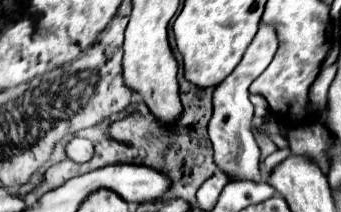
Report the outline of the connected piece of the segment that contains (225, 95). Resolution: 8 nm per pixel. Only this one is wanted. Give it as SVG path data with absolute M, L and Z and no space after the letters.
M261 24L259 32L255 34L251 46L247 48L243 60L237 64L237 68L217 86L217 92L213 94L213 120L209 122L209 138L215 148L215 164L219 170L223 170L231 182L261 182L261 170L259 160L261 152L259 146L251 134L251 120L253 120L253 104L249 102L249 86L251 82L269 66L269 60L273 58L273 52L277 50L277 36L271 26Z

